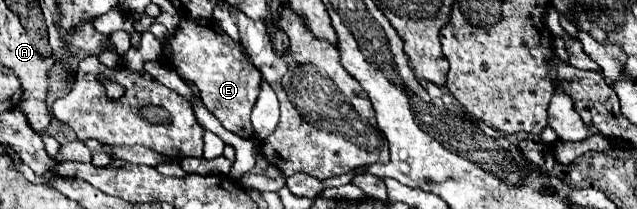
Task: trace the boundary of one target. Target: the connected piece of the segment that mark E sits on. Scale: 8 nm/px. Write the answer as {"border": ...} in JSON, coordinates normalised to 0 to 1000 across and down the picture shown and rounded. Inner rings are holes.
{"border":[[[286,86],[276,153],[257,191],[257,220],[267,230],[267,268],[251,268],[248,297],[273,335],[286,383],[311,411],[320,507],[342,565],[342,584],[389,670],[399,670],[399,612],[392,545],[399,488],[408,450],[411,373],[405,335],[392,306],[389,268],[380,249],[377,211],[364,191],[336,86]]]}

